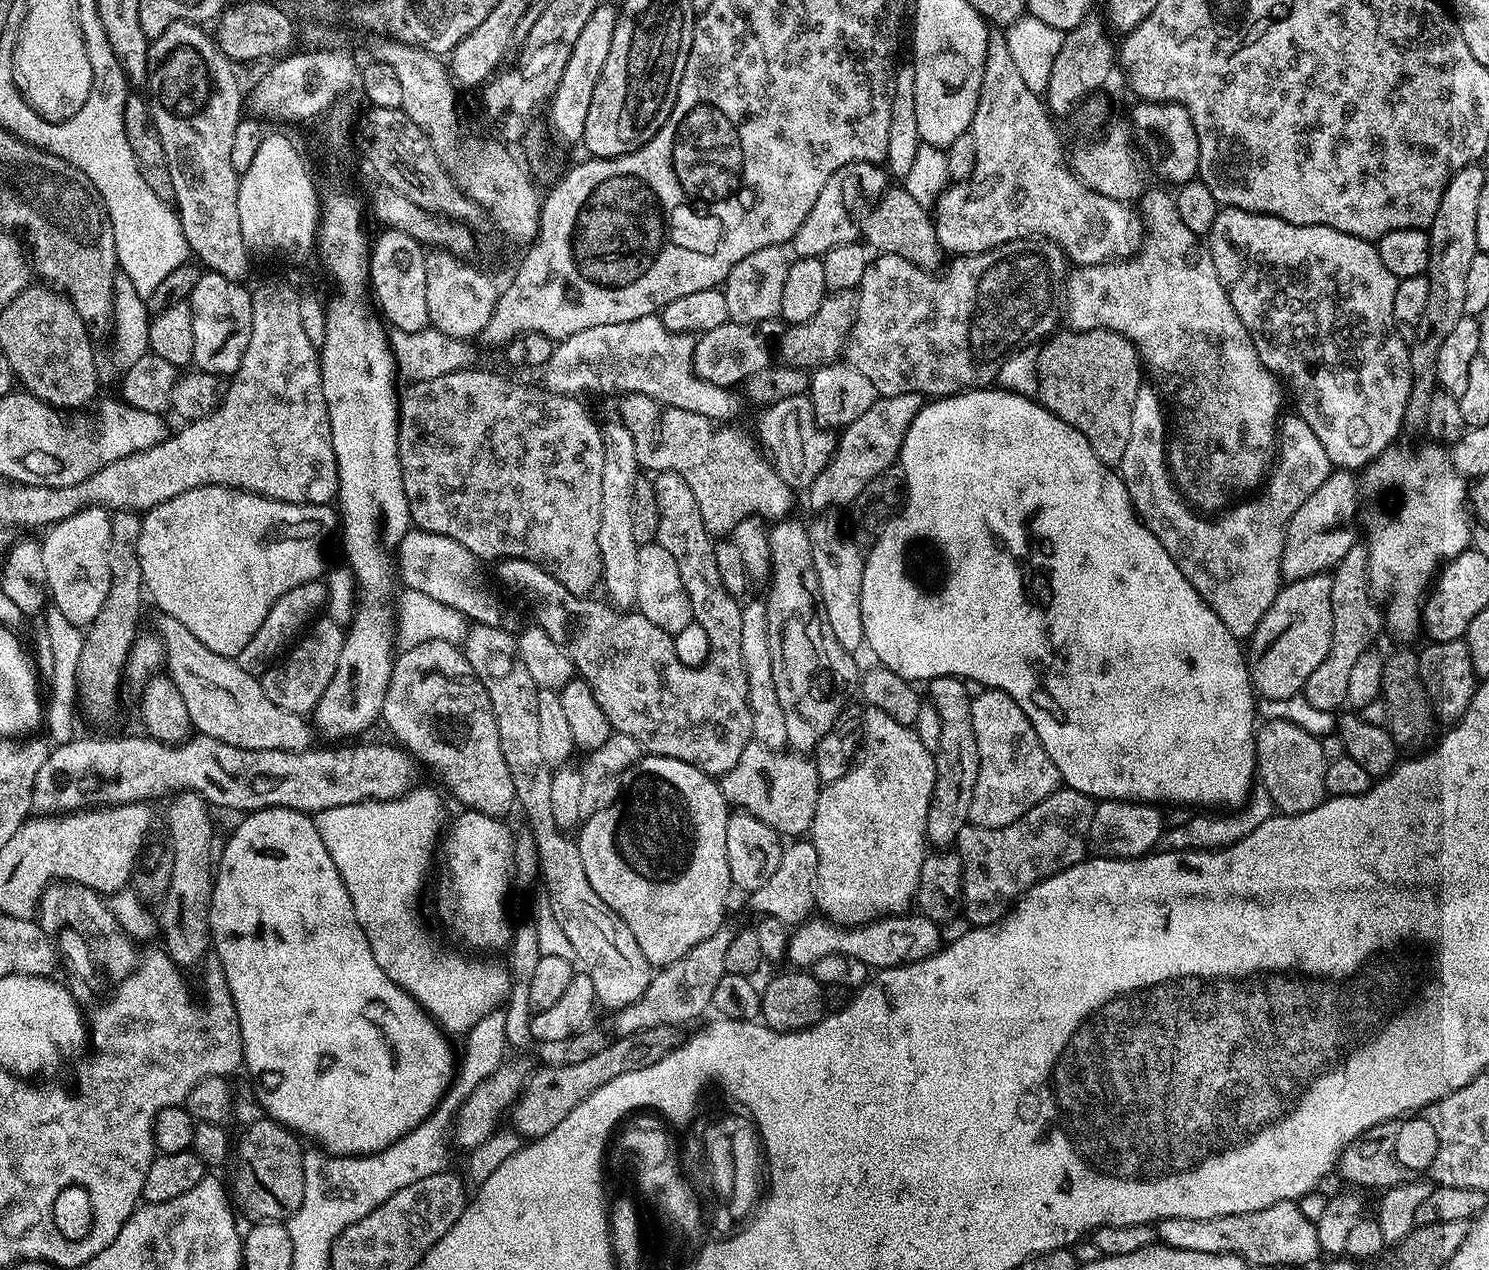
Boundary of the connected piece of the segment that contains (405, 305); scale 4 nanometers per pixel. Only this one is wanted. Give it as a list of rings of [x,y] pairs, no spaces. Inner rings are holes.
[[[384,228],[381,233],[371,241],[368,254],[368,283],[370,292],[376,295],[375,307],[395,331],[417,332],[427,328],[425,245],[397,228]]]

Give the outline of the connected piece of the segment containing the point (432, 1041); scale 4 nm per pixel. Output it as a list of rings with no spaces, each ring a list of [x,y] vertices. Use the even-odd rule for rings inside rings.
[[[263,808],[247,813],[241,820],[244,821],[229,834],[224,849],[218,852],[208,921],[212,935],[211,951],[214,956],[216,952],[215,959],[226,974],[232,1001],[238,1010],[244,1043],[243,1067],[249,1068],[264,1087],[260,1104],[268,1111],[265,1112],[267,1119],[283,1124],[301,1137],[309,1136],[317,1140],[323,1151],[334,1156],[371,1156],[373,1152],[381,1152],[414,1130],[444,1099],[458,1071],[457,1057],[452,1057],[453,1041],[424,1011],[424,1007],[405,988],[395,984],[382,966],[378,966],[374,950],[370,950],[370,942],[356,921],[352,899],[342,882],[342,874],[338,874],[338,866],[334,866],[329,841],[320,837],[312,821],[315,819],[307,812],[289,808]]]

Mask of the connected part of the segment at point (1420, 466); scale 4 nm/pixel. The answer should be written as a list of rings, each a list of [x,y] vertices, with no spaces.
[[[1428,442],[1424,449],[1417,456],[1407,456],[1404,452],[1399,452],[1396,446],[1391,446],[1385,449],[1380,456],[1376,457],[1370,464],[1363,469],[1362,488],[1368,492],[1389,492],[1392,497],[1388,500],[1388,505],[1377,514],[1372,520],[1372,525],[1368,528],[1368,540],[1366,539],[1366,547],[1368,550],[1368,583],[1371,591],[1375,593],[1381,601],[1388,600],[1388,609],[1385,607],[1382,612],[1382,620],[1392,631],[1392,636],[1396,640],[1401,640],[1400,644],[1404,646],[1411,645],[1411,640],[1416,635],[1421,635],[1422,632],[1422,605],[1426,593],[1429,591],[1430,585],[1433,583],[1434,577],[1439,573],[1441,567],[1454,559],[1458,554],[1469,551],[1472,540],[1472,520],[1468,517],[1468,508],[1464,503],[1468,500],[1468,488],[1465,477],[1461,476],[1455,466],[1452,464],[1452,454],[1447,447],[1441,446],[1439,443]]]

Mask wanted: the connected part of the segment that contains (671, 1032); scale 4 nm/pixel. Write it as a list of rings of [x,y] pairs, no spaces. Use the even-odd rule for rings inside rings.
[[[663,1024],[657,1028],[647,1028],[629,1036],[613,1039],[601,1053],[594,1054],[584,1062],[575,1062],[574,1065],[560,1065],[557,1068],[541,1067],[541,1072],[528,1076],[523,1085],[519,1099],[510,1109],[512,1116],[511,1127],[524,1138],[535,1138],[550,1134],[574,1106],[578,1106],[587,1096],[594,1094],[606,1082],[618,1078],[627,1072],[636,1072],[640,1068],[658,1062],[678,1043],[675,1027]]]

